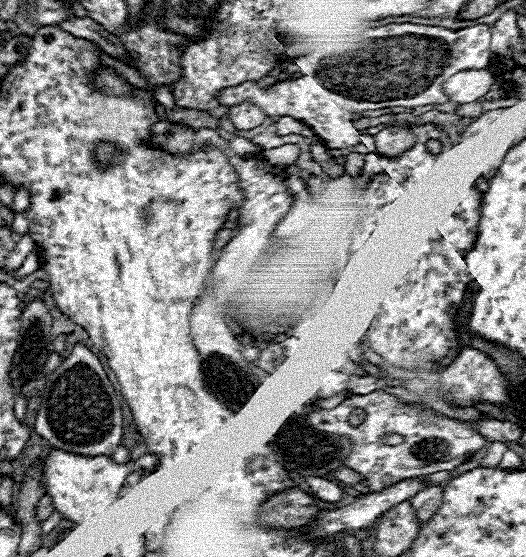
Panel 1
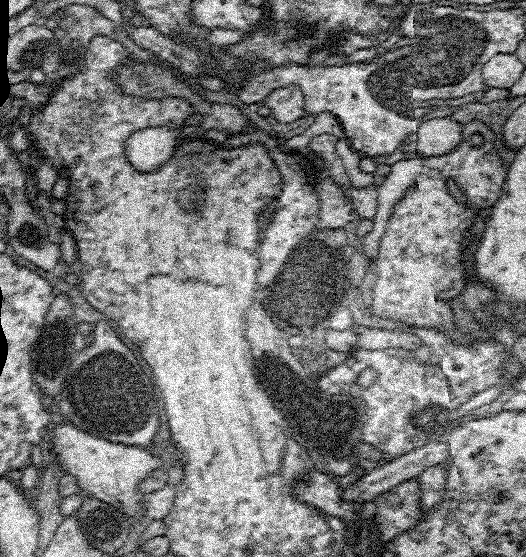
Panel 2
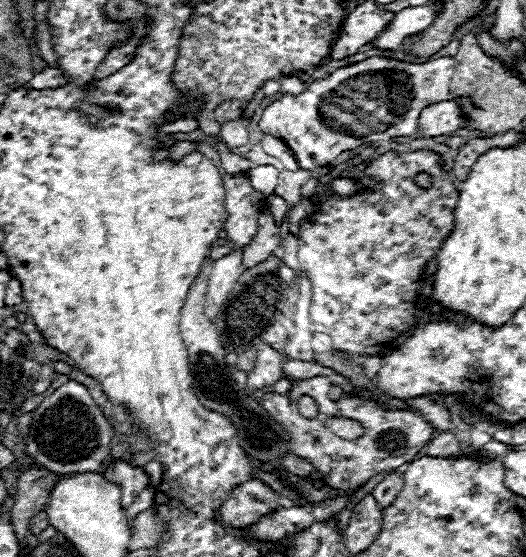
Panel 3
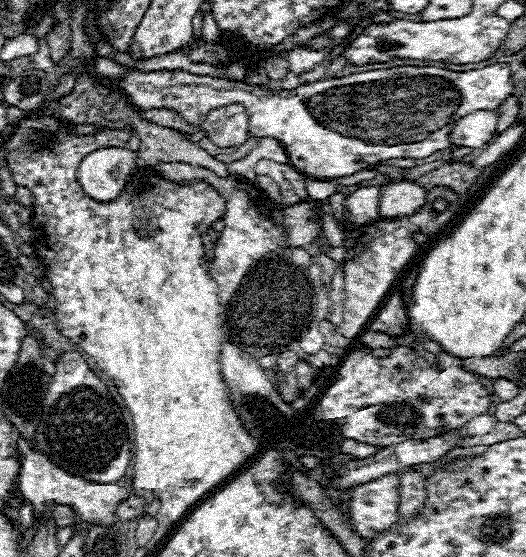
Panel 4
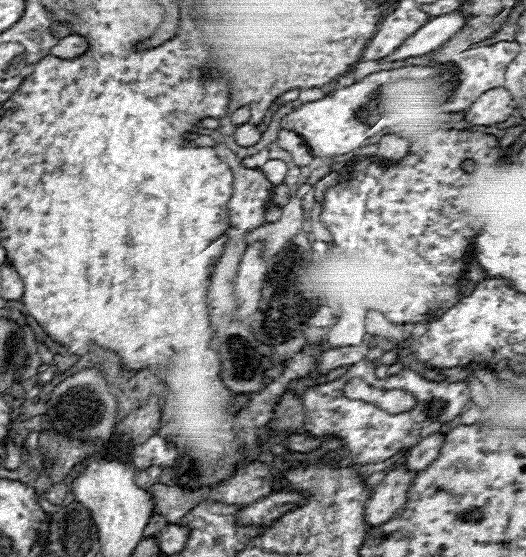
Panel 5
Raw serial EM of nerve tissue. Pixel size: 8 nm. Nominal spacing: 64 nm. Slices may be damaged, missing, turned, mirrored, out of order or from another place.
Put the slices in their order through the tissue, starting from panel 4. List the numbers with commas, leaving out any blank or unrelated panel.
4, 2, 1, 3, 5

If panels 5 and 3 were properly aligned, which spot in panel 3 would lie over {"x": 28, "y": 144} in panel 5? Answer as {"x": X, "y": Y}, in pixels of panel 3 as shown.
{"x": 10, "y": 167}

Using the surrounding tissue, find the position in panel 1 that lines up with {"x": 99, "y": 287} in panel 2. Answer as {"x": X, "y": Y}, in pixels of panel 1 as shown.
{"x": 70, "y": 298}

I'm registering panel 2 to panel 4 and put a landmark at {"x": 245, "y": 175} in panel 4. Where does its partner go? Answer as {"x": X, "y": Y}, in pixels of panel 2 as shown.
{"x": 302, "y": 150}

